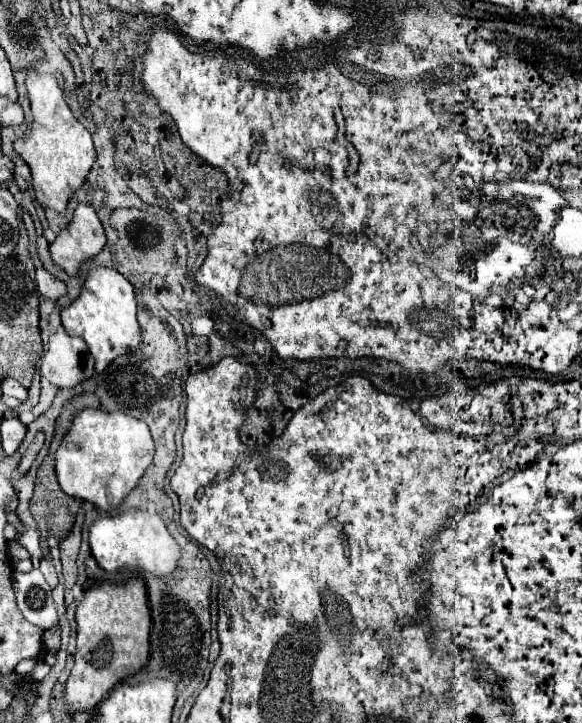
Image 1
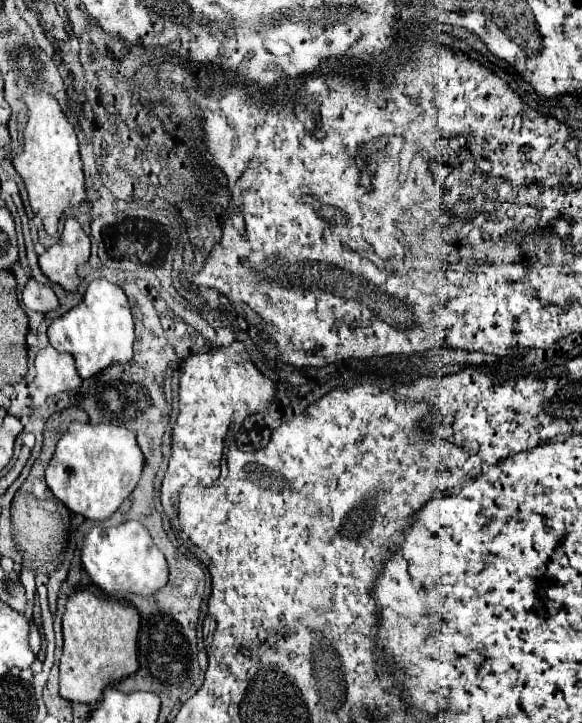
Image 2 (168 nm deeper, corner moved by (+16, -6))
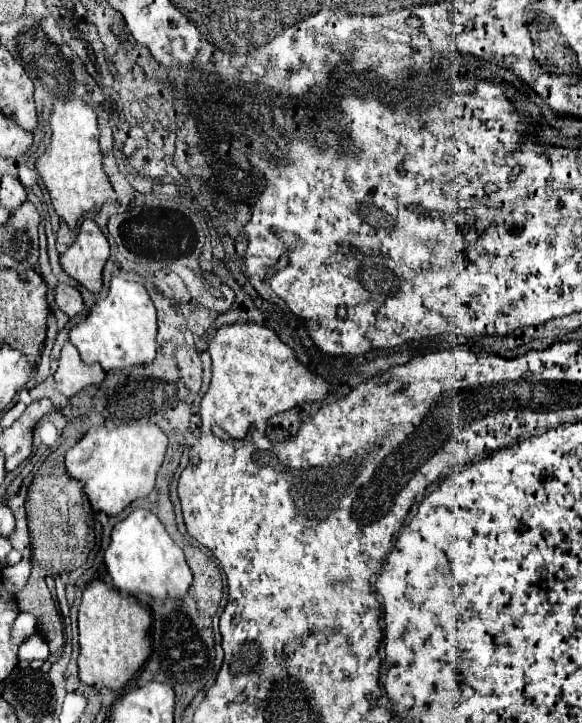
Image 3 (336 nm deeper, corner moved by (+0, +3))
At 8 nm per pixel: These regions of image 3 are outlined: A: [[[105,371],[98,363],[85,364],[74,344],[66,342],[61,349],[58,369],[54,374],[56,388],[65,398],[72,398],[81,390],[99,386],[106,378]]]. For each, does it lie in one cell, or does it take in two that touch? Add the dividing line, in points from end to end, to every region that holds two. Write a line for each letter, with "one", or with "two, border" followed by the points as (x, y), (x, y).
A: one

